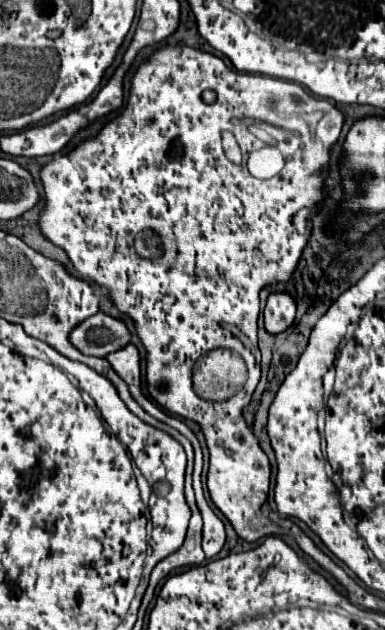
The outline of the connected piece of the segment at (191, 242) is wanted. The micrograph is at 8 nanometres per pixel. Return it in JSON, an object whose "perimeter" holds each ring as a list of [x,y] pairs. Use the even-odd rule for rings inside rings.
{"perimeter":[[[165,46],[165,48],[157,50],[145,64],[141,64],[137,68],[133,84],[131,84],[131,96],[129,96],[125,108],[121,110],[121,114],[117,116],[117,120],[109,122],[101,130],[101,134],[97,138],[79,144],[73,152],[65,154],[61,158],[55,158],[53,162],[43,166],[43,170],[41,170],[41,180],[43,180],[43,190],[45,190],[45,210],[43,210],[43,216],[39,218],[39,226],[41,226],[43,236],[49,238],[53,244],[61,246],[69,254],[69,258],[73,262],[73,268],[79,274],[83,274],[89,280],[95,280],[99,286],[105,286],[109,290],[109,296],[113,298],[115,306],[121,312],[125,312],[127,316],[133,318],[135,326],[139,328],[139,338],[141,338],[141,342],[143,342],[143,346],[147,350],[147,386],[149,386],[151,398],[157,404],[161,404],[163,408],[167,408],[169,412],[199,422],[201,430],[205,432],[209,454],[211,454],[209,456],[209,472],[207,472],[207,488],[209,488],[211,500],[229,518],[229,522],[233,524],[237,534],[247,542],[255,542],[255,540],[259,540],[263,536],[269,536],[271,532],[273,534],[287,534],[291,530],[291,526],[293,526],[293,522],[289,522],[285,516],[273,512],[267,506],[271,464],[269,464],[267,454],[261,450],[255,434],[249,430],[249,426],[245,424],[245,420],[241,416],[243,406],[249,404],[251,394],[253,394],[253,390],[255,390],[255,386],[259,382],[259,362],[261,362],[261,354],[259,354],[259,348],[257,348],[259,290],[263,286],[267,286],[267,284],[285,282],[285,280],[291,278],[291,274],[293,274],[293,270],[295,270],[295,266],[297,266],[297,262],[301,258],[301,250],[303,250],[303,246],[307,242],[307,236],[303,236],[303,234],[299,234],[295,230],[295,226],[291,224],[291,218],[301,208],[307,208],[307,204],[311,204],[311,208],[315,208],[315,204],[319,200],[323,200],[321,186],[323,186],[325,172],[327,172],[329,150],[337,142],[337,138],[341,134],[341,126],[343,126],[343,114],[333,104],[327,104],[327,100],[321,100],[321,98],[315,98],[313,94],[309,94],[301,84],[285,82],[281,78],[271,78],[271,76],[257,76],[257,74],[237,72],[237,70],[225,66],[225,62],[221,58],[217,58],[215,54],[201,52],[201,50],[191,48],[191,46]],[[205,90],[215,92],[215,102],[205,102],[203,100]],[[225,131],[235,134],[236,142],[242,154],[240,163],[234,163],[226,156],[222,144],[222,133]],[[263,146],[275,146],[285,156],[283,170],[277,176],[269,178],[269,180],[259,180],[259,178],[251,176],[249,170],[247,170],[249,152],[253,152],[257,148],[263,148]],[[215,348],[229,348],[229,350],[237,352],[239,356],[243,356],[243,360],[247,364],[247,374],[249,374],[243,390],[239,390],[235,396],[231,396],[229,400],[223,400],[223,402],[203,400],[193,390],[193,366],[197,364],[197,360],[203,354],[207,354],[207,352],[211,352]]]}

